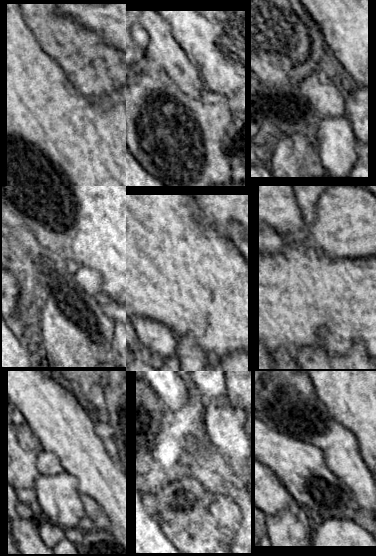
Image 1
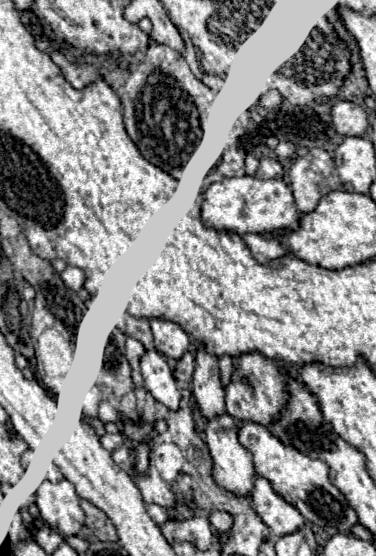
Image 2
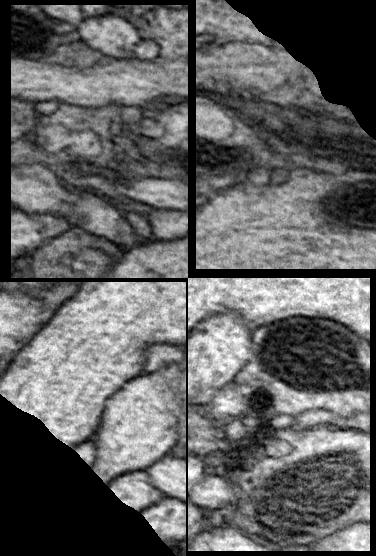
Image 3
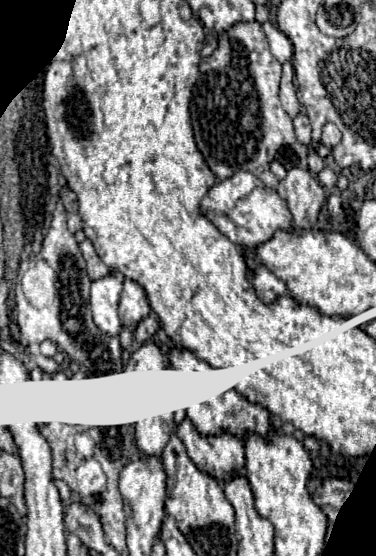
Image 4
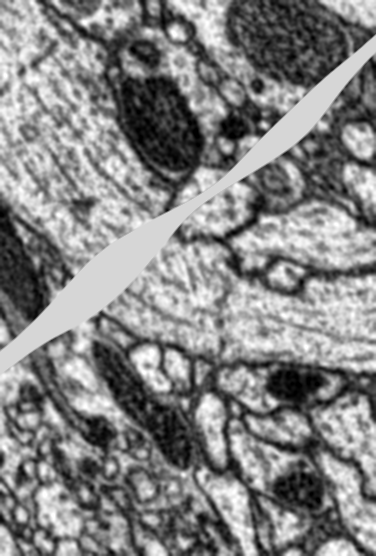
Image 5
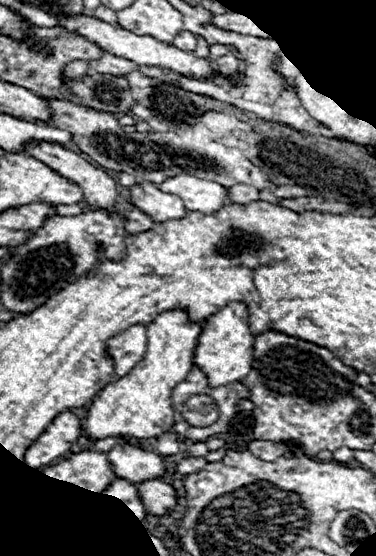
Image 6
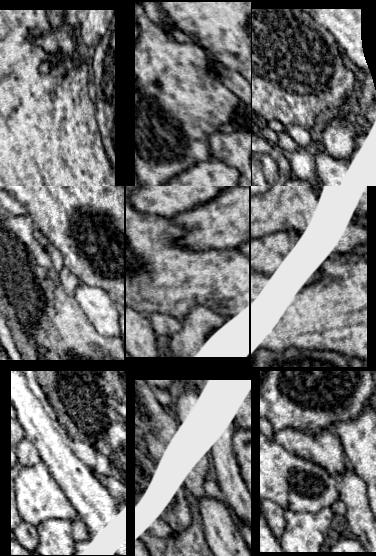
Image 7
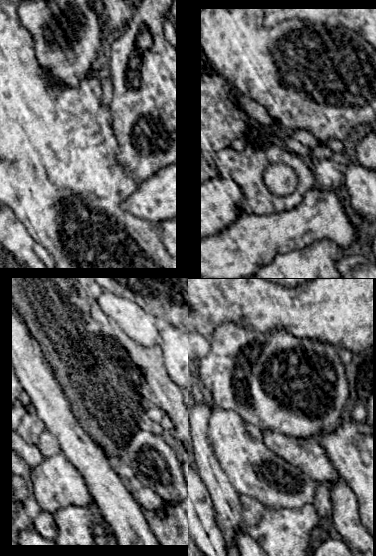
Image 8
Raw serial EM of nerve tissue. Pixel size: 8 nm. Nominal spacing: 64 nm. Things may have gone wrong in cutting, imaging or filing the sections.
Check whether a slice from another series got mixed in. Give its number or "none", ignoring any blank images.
none

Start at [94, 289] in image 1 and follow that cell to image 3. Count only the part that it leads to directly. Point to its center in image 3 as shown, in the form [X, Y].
[259, 179]

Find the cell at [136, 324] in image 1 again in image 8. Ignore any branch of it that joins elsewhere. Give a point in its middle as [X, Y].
[186, 363]

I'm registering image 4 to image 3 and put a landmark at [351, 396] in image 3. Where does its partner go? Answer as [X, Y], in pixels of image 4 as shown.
[259, 67]

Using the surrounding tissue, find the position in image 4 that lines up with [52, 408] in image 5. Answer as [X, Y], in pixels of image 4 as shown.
[4, 311]

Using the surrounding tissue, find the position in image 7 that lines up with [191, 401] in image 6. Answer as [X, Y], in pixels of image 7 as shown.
[263, 183]

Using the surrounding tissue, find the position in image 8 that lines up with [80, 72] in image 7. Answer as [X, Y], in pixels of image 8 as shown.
[94, 62]

